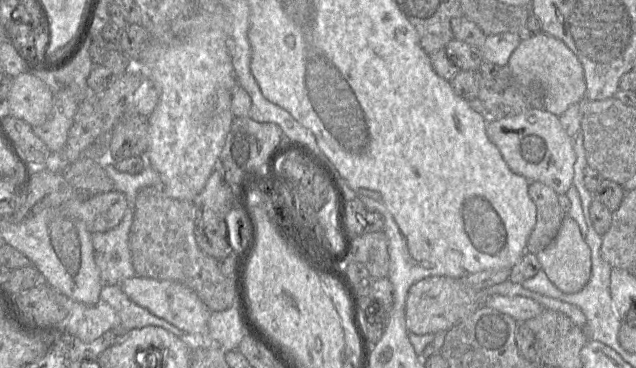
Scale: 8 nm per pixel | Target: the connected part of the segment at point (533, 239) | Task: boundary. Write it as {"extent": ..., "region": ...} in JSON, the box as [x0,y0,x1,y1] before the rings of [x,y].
{"extent":[527,182,566,255],"region":[[[530,182],[529,196],[536,205],[536,223],[527,241],[527,251],[536,255],[557,236],[566,214],[562,211],[558,194],[541,182]]]}

